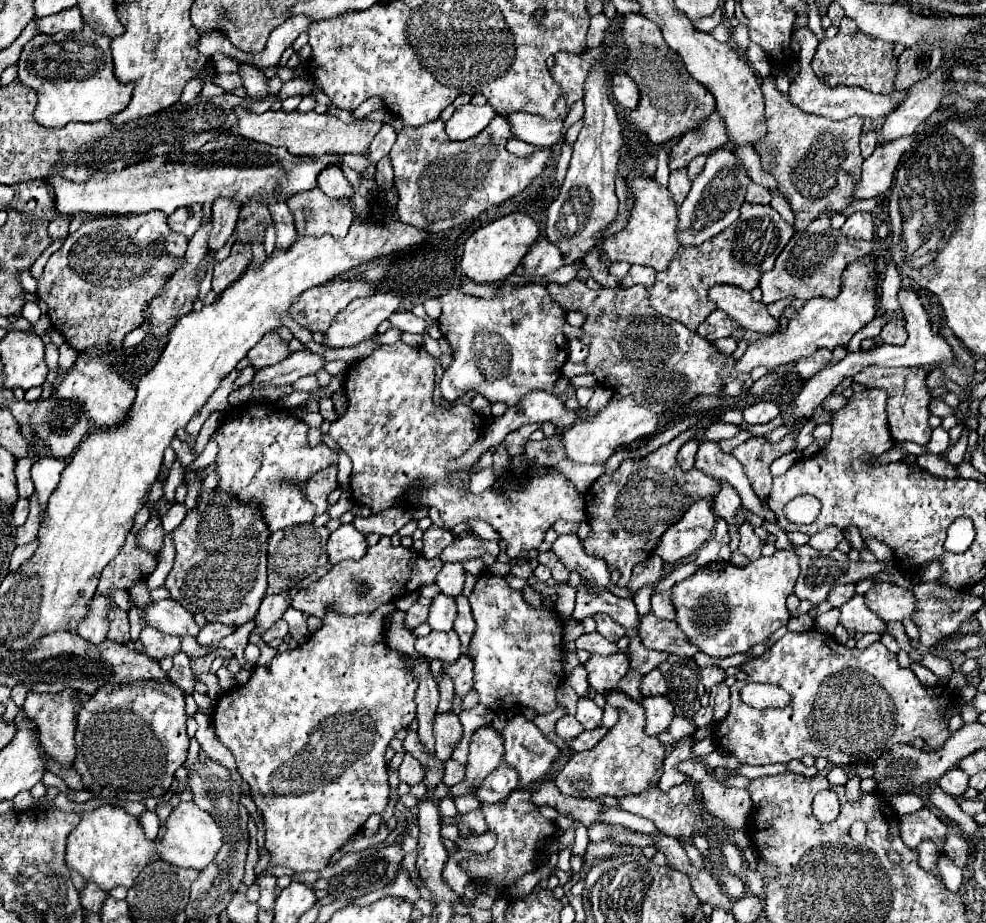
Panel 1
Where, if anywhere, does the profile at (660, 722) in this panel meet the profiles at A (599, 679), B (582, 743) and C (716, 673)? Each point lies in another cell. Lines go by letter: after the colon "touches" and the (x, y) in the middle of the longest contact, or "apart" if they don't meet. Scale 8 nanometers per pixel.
A: apart
B: apart
C: apart

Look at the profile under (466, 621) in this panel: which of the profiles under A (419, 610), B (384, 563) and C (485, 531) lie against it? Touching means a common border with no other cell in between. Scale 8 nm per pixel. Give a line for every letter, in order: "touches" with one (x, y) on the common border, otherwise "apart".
A: apart
B: apart
C: apart

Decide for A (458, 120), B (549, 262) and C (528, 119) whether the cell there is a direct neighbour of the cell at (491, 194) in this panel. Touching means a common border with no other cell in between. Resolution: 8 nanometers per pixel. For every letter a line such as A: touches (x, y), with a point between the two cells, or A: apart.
A: touches (466, 139)
B: apart
C: touches (508, 126)

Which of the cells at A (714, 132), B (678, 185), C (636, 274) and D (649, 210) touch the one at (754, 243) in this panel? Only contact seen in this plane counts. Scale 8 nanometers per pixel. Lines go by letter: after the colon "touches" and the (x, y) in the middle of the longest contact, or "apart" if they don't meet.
A: apart
B: apart
C: touches (654, 280)
D: touches (669, 261)

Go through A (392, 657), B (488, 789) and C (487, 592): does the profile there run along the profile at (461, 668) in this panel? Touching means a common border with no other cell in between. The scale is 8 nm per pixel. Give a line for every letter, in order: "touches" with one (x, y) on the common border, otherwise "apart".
A: apart
B: apart
C: touches (472, 670)

